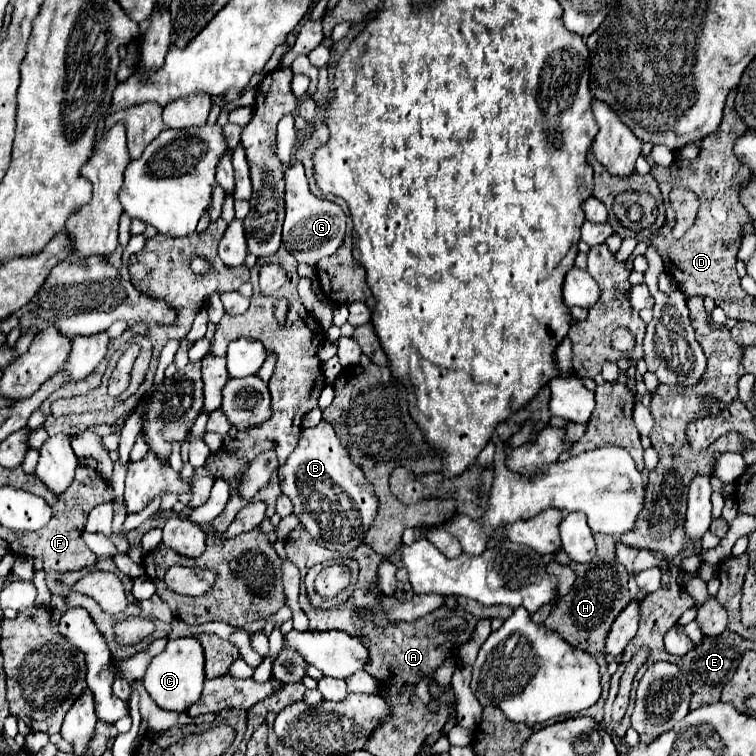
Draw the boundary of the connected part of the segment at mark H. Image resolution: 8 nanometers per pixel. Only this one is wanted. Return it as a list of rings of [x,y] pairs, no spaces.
[[[596,533],[594,537],[598,545],[594,559],[584,565],[572,563],[572,567],[578,573],[576,583],[568,595],[556,601],[544,625],[556,631],[560,637],[564,637],[570,645],[586,647],[588,651],[598,655],[604,651],[604,641],[612,629],[614,619],[630,603],[630,591],[628,591],[628,571],[624,569],[624,565],[620,565],[620,561],[616,561],[614,537],[604,533]]]

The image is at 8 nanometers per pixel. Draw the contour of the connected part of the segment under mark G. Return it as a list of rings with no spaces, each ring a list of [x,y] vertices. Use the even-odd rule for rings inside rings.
[[[294,163],[284,173],[286,181],[286,219],[282,231],[282,247],[286,247],[298,263],[316,265],[322,257],[330,257],[342,245],[344,229],[346,229],[346,215],[340,205],[326,203],[314,197],[308,189],[308,179],[304,175],[304,167]]]

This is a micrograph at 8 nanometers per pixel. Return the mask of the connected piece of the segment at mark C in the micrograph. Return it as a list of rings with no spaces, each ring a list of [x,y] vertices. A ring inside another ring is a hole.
[[[196,637],[168,639],[166,649],[156,655],[144,675],[144,687],[160,709],[184,713],[202,695],[204,687],[204,649]]]

